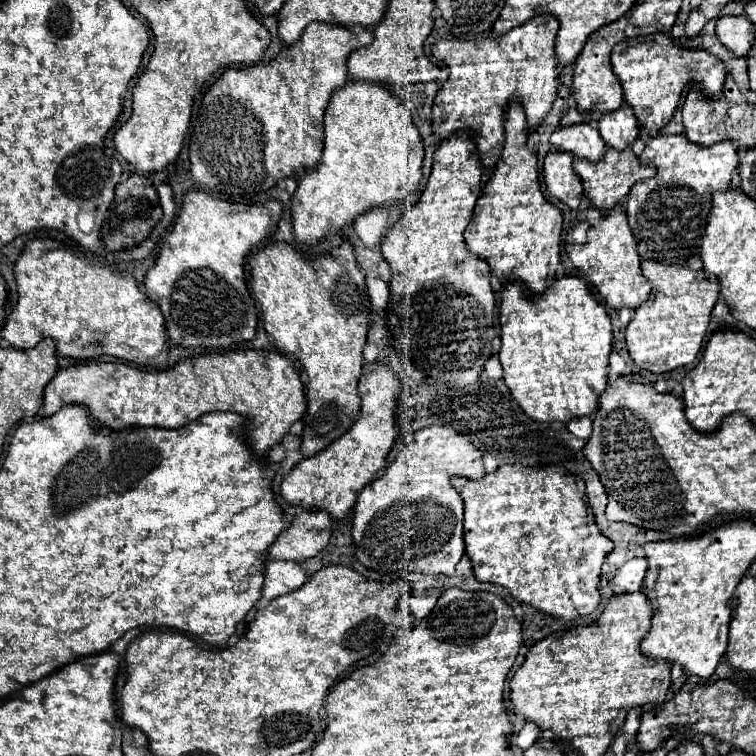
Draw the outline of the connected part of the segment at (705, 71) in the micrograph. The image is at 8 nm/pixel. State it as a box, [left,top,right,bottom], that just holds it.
[612,34,726,130]

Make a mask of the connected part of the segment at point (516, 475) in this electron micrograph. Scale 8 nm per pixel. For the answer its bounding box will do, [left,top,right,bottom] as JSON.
[452,464,614,620]

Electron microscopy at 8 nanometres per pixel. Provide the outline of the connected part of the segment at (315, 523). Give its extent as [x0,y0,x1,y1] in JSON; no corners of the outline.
[268,510,336,562]

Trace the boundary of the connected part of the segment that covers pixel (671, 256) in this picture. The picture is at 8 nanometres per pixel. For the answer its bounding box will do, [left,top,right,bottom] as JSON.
[626,134,738,264]

